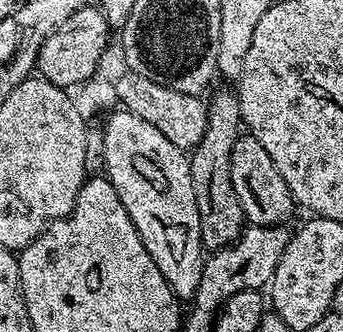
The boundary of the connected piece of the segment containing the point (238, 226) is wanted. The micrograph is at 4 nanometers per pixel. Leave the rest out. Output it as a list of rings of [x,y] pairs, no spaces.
[[[233,90],[218,91],[206,103],[208,125],[204,137],[189,152],[192,193],[196,193],[196,210],[200,212],[200,237],[207,252],[220,251],[235,243],[246,230],[248,220],[232,186],[232,145],[244,133],[240,101]]]

